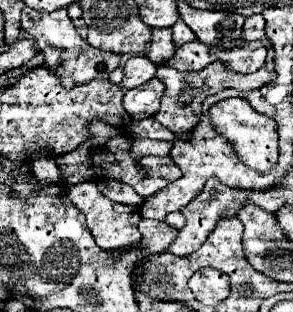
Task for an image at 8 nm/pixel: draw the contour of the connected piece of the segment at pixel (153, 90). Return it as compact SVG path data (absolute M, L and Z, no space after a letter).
M156 78L150 82L130 88L124 94L124 110L134 118L134 120L144 120L154 116L160 110L160 98L164 94L164 84Z

